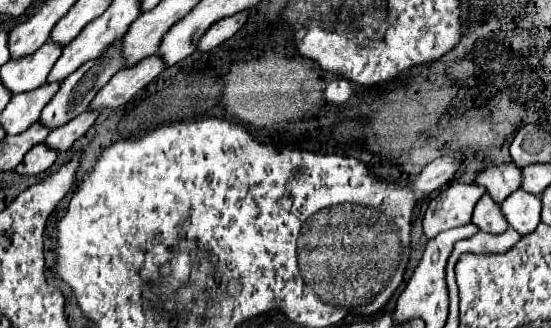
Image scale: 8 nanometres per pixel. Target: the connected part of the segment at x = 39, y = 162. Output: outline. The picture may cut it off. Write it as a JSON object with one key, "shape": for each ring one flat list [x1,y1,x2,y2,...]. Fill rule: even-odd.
{"shape":[[44,143,36,145,34,151,30,151,24,161,16,167,16,173,18,175,26,175,26,177,32,177,32,175,38,175,38,173,44,173,54,161,56,161,58,153,54,153,52,149,48,149]]}

